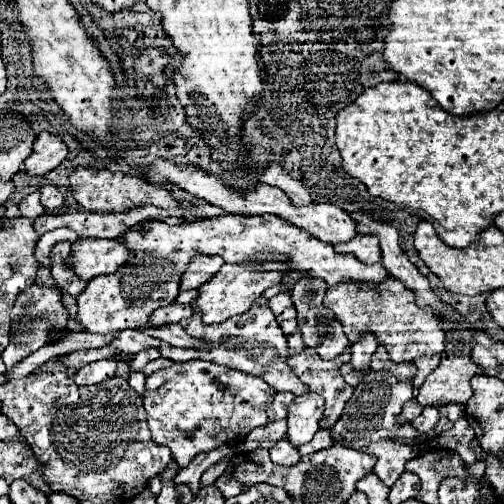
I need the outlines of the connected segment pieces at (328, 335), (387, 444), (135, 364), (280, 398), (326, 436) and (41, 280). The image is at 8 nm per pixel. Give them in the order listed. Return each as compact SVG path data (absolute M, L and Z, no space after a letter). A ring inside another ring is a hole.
M300 277L294 285L294 289L290 291L290 295L292 295L294 307L298 311L298 323L300 323L300 333L304 337L304 343L308 347L316 349L316 353L322 359L336 359L336 355L350 349L350 341L344 335L340 321L336 321L336 317L332 317L332 311L322 305L322 297L324 297L326 289L328 287L324 287L324 283L320 283L314 277Z
M380 441L376 445L368 445L360 450L378 457L376 475L384 485L392 487L394 481L404 473L406 461L414 459L420 451L424 451L424 445L410 447L410 445L400 445L398 441Z
M144 349L144 351L140 351L140 353L134 355L134 359L130 361L130 373L142 371L152 359L158 359L158 357L160 357L158 349Z
M278 393L272 401L272 405L268 407L268 419L270 421L278 421L278 419L286 419L288 417L288 405L294 401L292 393Z
M320 429L316 435L314 435L314 439L310 441L310 443L306 443L306 445L302 445L302 447L298 447L298 453L304 457L304 455L312 455L312 453L316 453L316 451L320 451L320 449L326 449L326 447L332 447L332 437L330 437L330 431L324 431L324 429Z
M40 265L37 273L37 281L36 285L42 287L42 286L47 286L47 287L53 287L57 286L55 280L53 279L51 275L51 271L48 267L44 267Z

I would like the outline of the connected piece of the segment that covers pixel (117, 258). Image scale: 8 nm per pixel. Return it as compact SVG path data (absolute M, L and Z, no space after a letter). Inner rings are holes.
M80 237L76 245L72 245L72 269L76 275L84 277L84 281L96 275L116 273L120 265L124 265L130 257L128 247L116 239L86 239Z

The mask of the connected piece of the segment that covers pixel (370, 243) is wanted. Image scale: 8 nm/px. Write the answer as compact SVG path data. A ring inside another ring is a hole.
M356 235L348 243L338 243L334 247L338 253L352 253L364 263L378 263L380 261L380 247L374 235Z

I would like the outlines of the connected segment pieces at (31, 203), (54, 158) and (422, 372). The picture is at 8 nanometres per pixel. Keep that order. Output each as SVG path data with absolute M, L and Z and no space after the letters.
M36 191L36 193L30 193L30 195L26 195L22 201L20 201L20 215L22 217L28 217L28 219L38 219L40 215L44 215L44 207L38 203L38 199L40 199L40 193Z
M48 131L36 137L32 149L32 155L24 163L24 171L32 177L44 177L52 169L56 169L68 155L68 147L64 145L64 141Z
M432 355L432 357L418 357L414 361L414 365L418 367L418 381L424 381L440 363L440 355Z

